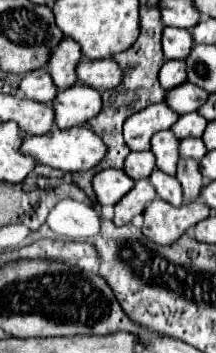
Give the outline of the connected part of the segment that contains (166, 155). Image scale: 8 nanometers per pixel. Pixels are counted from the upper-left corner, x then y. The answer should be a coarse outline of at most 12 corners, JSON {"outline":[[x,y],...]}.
{"outline":[[170,130],[152,136],[150,150],[156,168],[174,174],[178,138]]}

